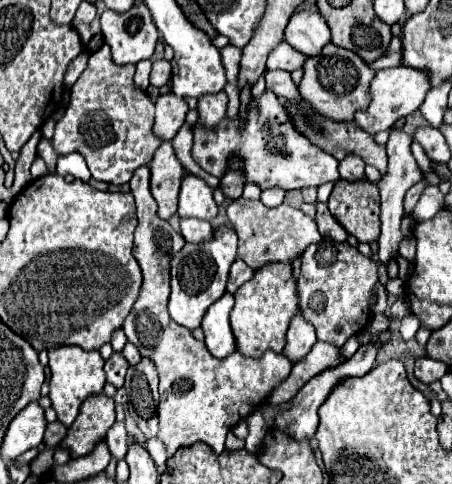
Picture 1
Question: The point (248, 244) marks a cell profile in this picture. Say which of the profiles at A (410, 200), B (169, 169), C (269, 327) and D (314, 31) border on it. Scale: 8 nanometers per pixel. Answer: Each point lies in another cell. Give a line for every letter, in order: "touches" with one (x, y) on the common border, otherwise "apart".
A: apart
B: apart
C: touches (271, 262)
D: apart

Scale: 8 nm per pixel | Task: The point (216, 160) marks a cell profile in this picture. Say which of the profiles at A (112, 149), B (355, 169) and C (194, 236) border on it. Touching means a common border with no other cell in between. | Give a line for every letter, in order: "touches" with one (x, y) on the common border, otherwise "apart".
A: apart
B: touches (338, 170)
C: apart

